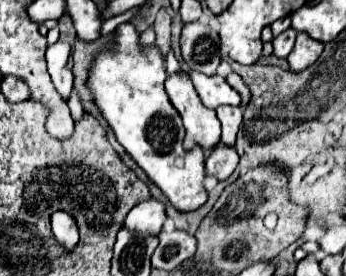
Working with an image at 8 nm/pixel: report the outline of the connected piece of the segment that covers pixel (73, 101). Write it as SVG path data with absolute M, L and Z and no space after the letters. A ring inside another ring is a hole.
M72 89L72 93L70 93L70 97L68 97L68 107L70 107L70 113L72 113L72 117L74 119L80 119L80 115L84 113L84 109L82 109L82 103L80 103L80 95L78 95L78 91L76 89Z

